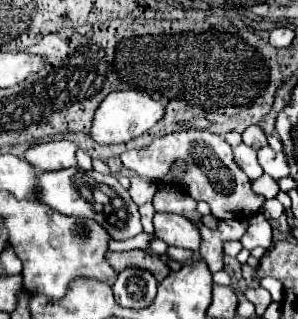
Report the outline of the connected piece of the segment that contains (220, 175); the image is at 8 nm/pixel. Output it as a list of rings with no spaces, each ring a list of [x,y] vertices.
[[[182,130],[182,132],[172,132],[168,136],[156,138],[148,148],[142,150],[128,150],[120,156],[126,168],[136,172],[138,176],[146,176],[150,180],[162,180],[170,172],[170,164],[176,158],[184,158],[188,162],[188,172],[184,174],[184,184],[188,188],[188,194],[194,200],[204,200],[208,202],[212,214],[218,220],[236,220],[236,218],[248,218],[256,214],[264,200],[260,194],[254,194],[250,178],[238,168],[234,162],[232,146],[206,130]]]

